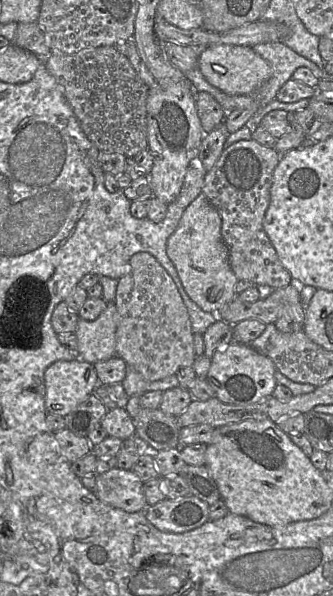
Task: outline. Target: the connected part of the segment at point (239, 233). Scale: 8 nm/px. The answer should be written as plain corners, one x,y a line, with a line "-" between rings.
253,139
237,141
224,148
211,170
207,171
202,186
202,193
220,214
222,238
228,249
231,269
237,279
248,280
255,285
269,285
274,289
283,288
292,283
289,271
280,262
263,227
264,216
270,202
273,172
280,158
281,154
274,148
261,145

